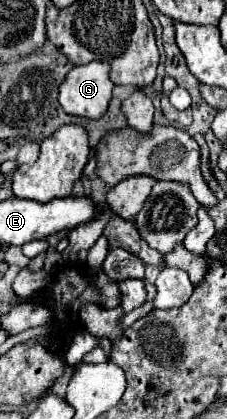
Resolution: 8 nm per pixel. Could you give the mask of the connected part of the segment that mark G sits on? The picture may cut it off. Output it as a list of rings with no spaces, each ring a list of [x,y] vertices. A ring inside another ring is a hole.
[[[91,61],[73,67],[59,87],[59,103],[65,113],[99,119],[111,101],[113,83],[109,79],[109,65]]]

